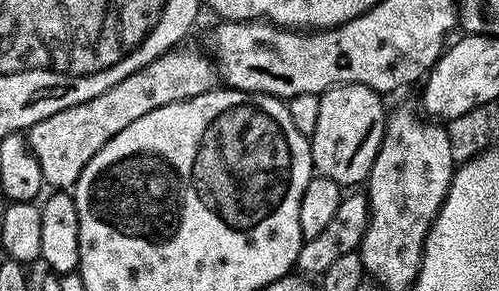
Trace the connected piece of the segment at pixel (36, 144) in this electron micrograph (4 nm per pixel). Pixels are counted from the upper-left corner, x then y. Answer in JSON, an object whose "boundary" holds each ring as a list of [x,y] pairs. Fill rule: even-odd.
{"boundary":[[[182,49],[167,50],[144,68],[132,72],[132,76],[124,76],[120,84],[112,84],[108,92],[100,92],[100,96],[92,96],[92,100],[84,100],[72,108],[52,112],[52,116],[44,116],[44,120],[32,124],[25,131],[24,142],[34,155],[43,183],[50,188],[73,188],[88,160],[92,160],[92,156],[96,156],[112,136],[124,132],[128,124],[140,120],[140,116],[148,116],[148,112],[156,112],[156,108],[183,102],[215,89],[216,67],[213,61],[205,53]]]}

